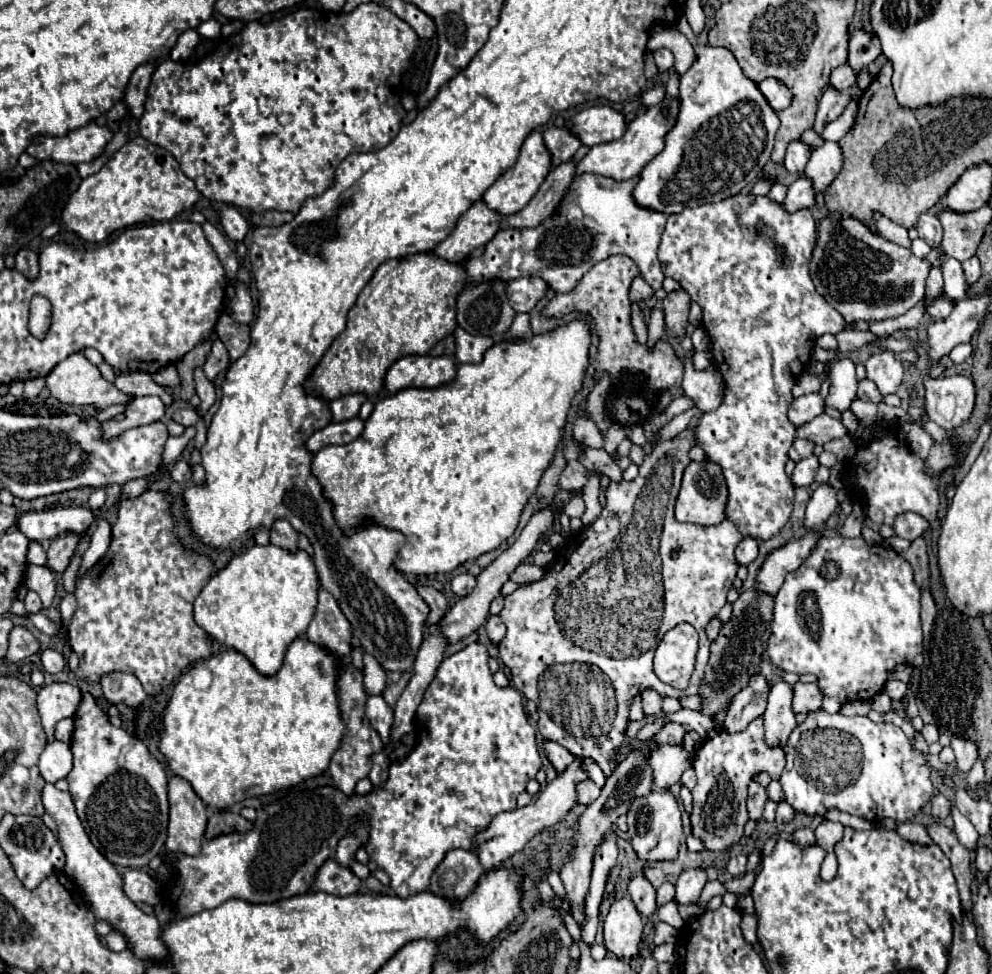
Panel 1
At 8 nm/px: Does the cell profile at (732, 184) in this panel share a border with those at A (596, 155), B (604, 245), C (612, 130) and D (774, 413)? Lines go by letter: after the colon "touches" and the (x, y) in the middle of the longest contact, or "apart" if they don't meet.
A: touches (663, 139)
B: touches (641, 206)
C: apart
D: touches (707, 203)

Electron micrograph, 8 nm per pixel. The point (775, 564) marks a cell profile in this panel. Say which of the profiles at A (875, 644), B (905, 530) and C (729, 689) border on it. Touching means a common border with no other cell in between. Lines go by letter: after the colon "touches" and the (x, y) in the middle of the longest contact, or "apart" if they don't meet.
A: touches (798, 567)
B: apart
C: touches (763, 592)

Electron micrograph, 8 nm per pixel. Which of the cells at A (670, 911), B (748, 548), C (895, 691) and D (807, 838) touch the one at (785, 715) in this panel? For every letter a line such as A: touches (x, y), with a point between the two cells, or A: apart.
A: apart
B: apart
C: apart
D: apart

